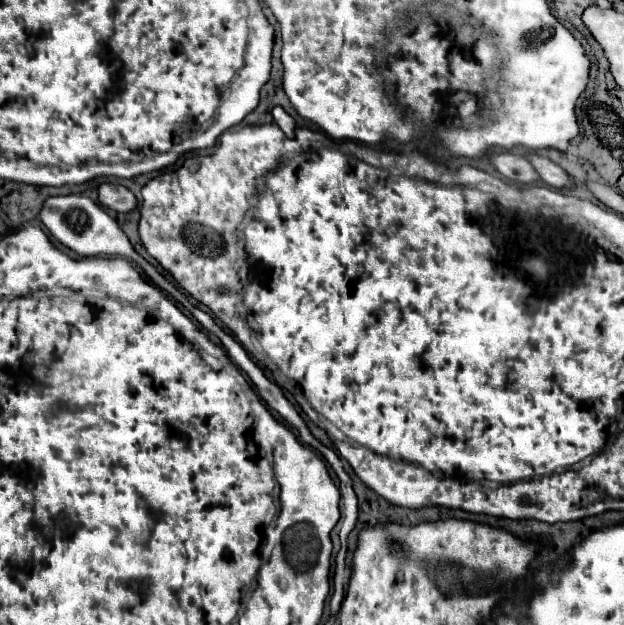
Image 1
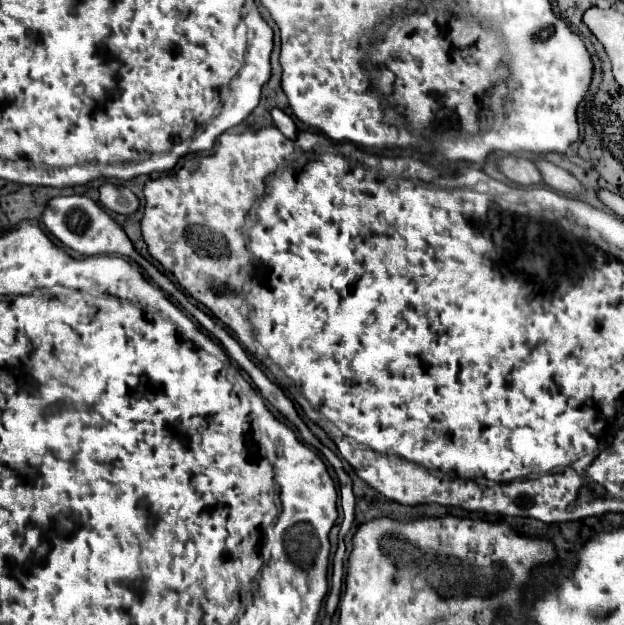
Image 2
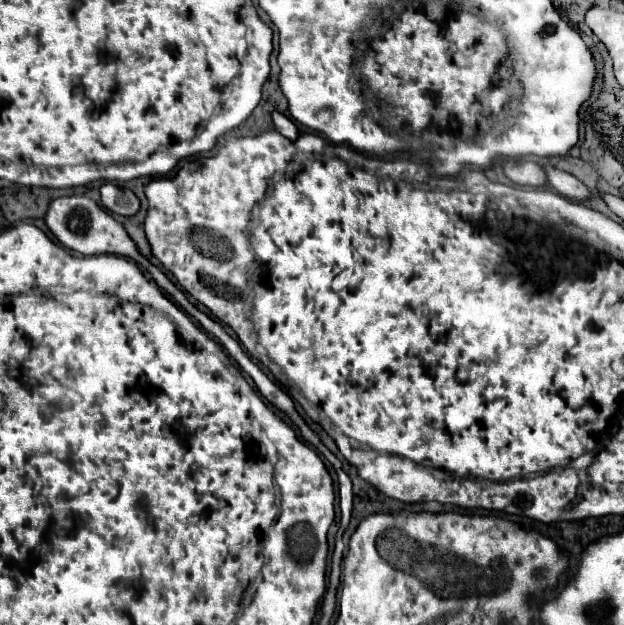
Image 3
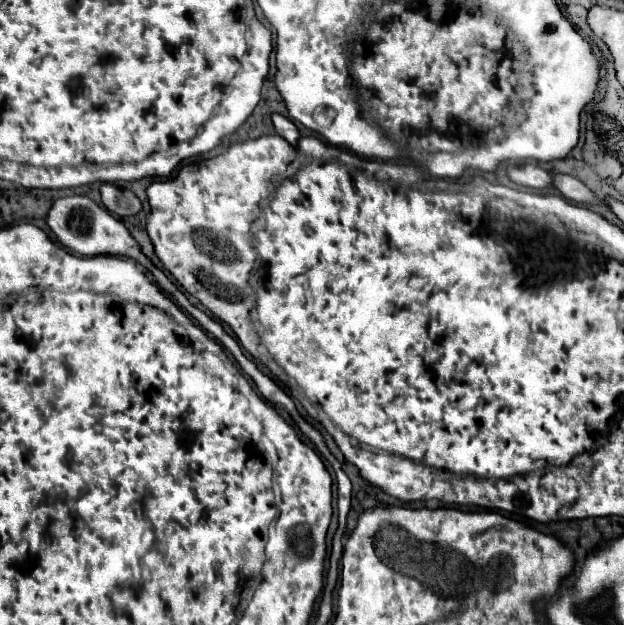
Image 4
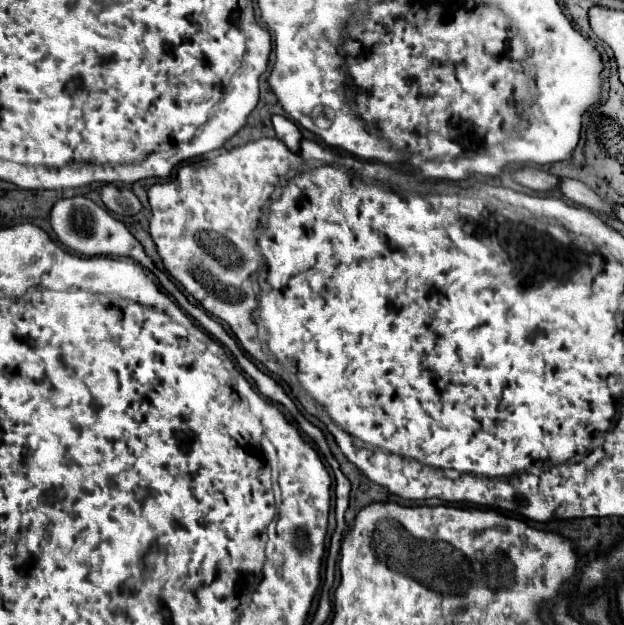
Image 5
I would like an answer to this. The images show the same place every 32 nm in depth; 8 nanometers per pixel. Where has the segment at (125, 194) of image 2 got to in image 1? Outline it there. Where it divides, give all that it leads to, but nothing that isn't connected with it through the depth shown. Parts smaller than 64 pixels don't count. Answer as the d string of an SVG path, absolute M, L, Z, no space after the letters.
M104 182L98 186L98 200L104 208L112 208L116 212L130 212L136 208L136 196L120 184Z

